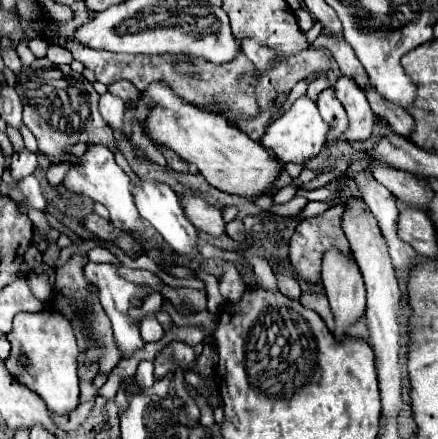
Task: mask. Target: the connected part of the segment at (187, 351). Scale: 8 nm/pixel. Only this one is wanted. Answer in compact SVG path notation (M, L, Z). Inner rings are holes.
M170 343L154 359L154 375L156 375L156 379L162 379L170 371L176 371L184 365L194 363L194 359L196 359L196 355L194 355L192 347L188 347L184 343Z

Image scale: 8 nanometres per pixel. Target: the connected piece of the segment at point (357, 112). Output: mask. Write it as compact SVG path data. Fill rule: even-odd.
M342 75L338 79L338 83L334 85L334 91L348 113L348 127L340 139L328 141L324 145L324 151L330 151L340 141L346 141L346 143L366 141L372 137L372 131L376 125L376 113L370 109L370 103L368 103L364 91L360 91L360 87L354 81L348 81L348 77Z

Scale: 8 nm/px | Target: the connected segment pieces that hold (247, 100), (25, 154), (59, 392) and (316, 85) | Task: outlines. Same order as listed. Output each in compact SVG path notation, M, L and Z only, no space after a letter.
M64 43L64 47L74 55L76 61L84 63L86 69L92 69L96 79L104 85L110 85L118 79L128 79L132 81L140 91L146 89L152 81L166 81L180 97L186 101L202 107L202 109L212 109L214 105L218 107L218 113L232 113L236 119L254 119L260 115L260 107L256 103L256 83L259 74L253 64L242 53L234 61L218 67L218 65L208 65L208 61L192 59L192 57L180 57L180 55L118 55L118 53L102 53L94 49L86 49L84 45L76 43Z
M22 147L18 153L12 155L10 171L12 171L14 181L18 181L20 177L26 177L26 175L32 175L36 167L38 167L38 153L32 153L26 147Z
M52 309L46 313L18 313L14 317L14 329L8 335L12 345L10 357L4 361L10 375L42 397L50 413L70 415L78 407L78 345L70 321Z
M320 75L320 77L316 77L316 79L308 85L306 95L308 95L310 99L314 99L314 101L316 101L316 95L318 95L320 91L324 91L324 87L330 87L330 85L326 83L326 75Z

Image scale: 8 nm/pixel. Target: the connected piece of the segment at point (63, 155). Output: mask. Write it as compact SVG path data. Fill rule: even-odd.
M36 59L30 67L22 67L14 89L20 93L24 105L24 125L38 139L40 153L58 161L68 161L70 153L66 147L76 143L100 143L112 153L118 153L114 133L104 125L98 113L100 95L84 75L72 71L70 65L54 65L48 59Z

